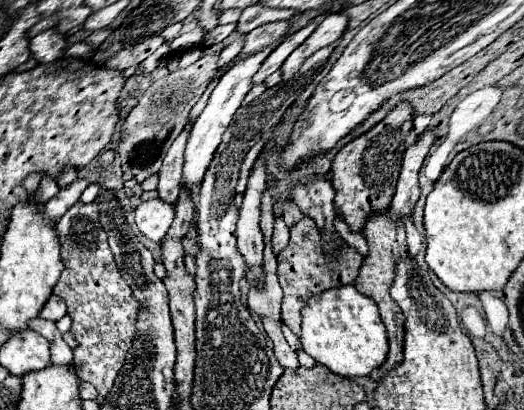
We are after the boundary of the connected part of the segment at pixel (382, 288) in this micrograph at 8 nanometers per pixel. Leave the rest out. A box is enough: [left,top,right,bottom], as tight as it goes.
[355,212,407,376]

